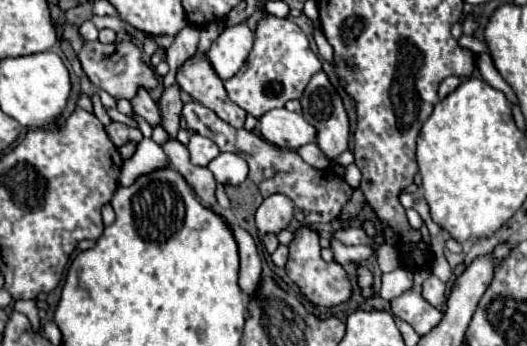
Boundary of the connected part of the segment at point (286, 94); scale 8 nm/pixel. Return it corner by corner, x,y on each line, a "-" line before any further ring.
266,16
258,22
254,48
240,68
240,72
224,82
224,88
234,104
244,108
250,116
260,120
272,108
284,108
288,100
302,98
310,78
322,70
318,56
310,50
306,34
292,20

